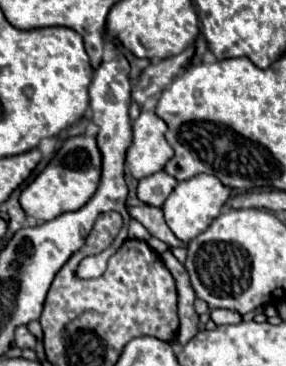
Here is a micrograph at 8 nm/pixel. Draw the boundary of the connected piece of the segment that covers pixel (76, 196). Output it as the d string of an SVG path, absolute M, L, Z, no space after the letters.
M91 135L69 137L57 151L57 155L49 161L49 165L21 191L19 203L23 211L37 221L51 221L65 211L75 211L83 207L93 193L97 191L97 183L101 177L101 153L97 149L97 141Z

